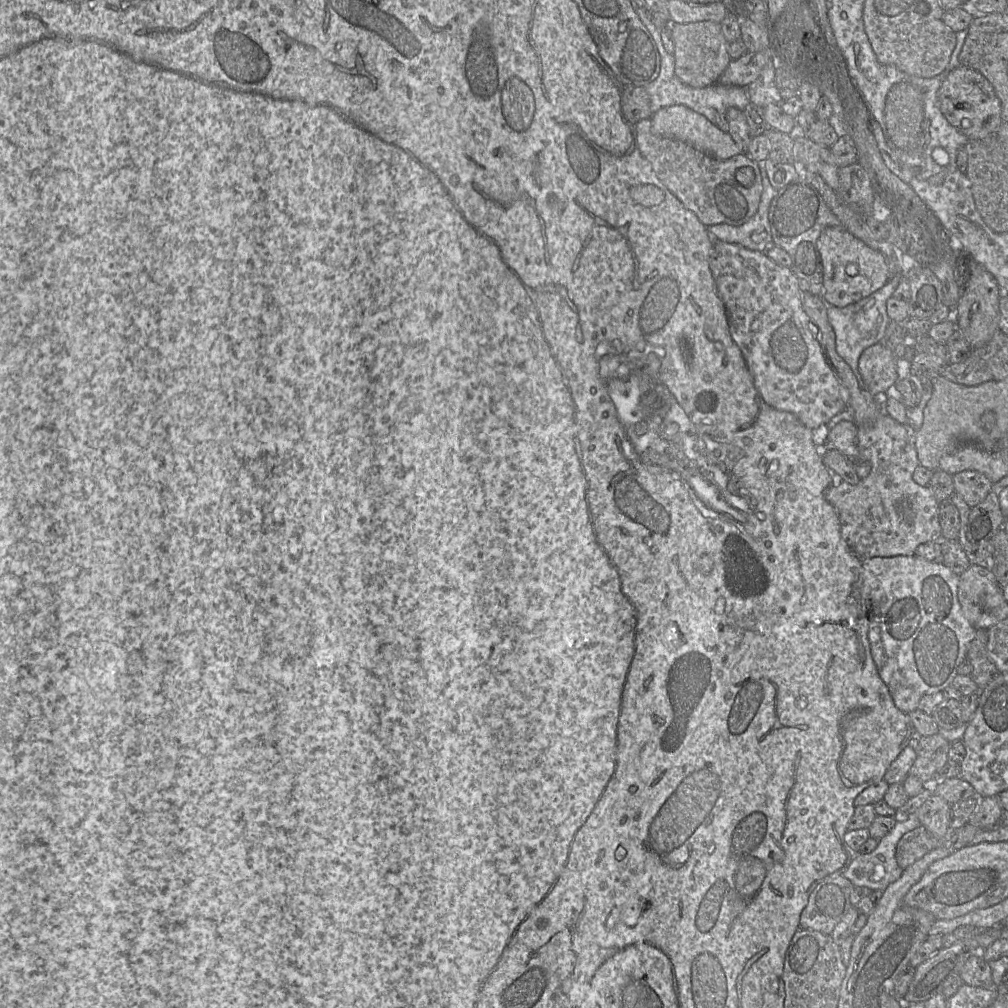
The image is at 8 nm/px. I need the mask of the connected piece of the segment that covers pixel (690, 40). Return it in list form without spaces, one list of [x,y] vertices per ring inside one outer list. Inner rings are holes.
[[[699,21],[686,24],[671,24],[674,41],[674,71],[684,84],[702,88],[718,83],[719,77],[732,60],[728,54],[728,42],[722,34],[720,23]]]

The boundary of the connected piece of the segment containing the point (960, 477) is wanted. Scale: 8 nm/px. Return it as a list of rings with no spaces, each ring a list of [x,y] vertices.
[[[965,470],[952,476],[955,493],[972,508],[983,501],[992,489],[992,482],[983,474]]]

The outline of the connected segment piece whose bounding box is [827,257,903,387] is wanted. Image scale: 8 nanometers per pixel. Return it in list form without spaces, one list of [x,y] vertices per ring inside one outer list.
[[[901,257],[901,270],[897,271],[894,275],[892,275],[889,278],[889,280],[886,282],[886,284],[882,286],[879,290],[845,307],[836,307],[832,305],[827,305],[828,320],[835,333],[836,351],[839,354],[839,356],[849,365],[849,367],[851,368],[853,374],[855,375],[858,381],[858,384],[862,387],[865,387],[865,383],[858,369],[859,357],[864,349],[878,342],[883,341],[885,336],[885,331],[890,322],[890,319],[886,311],[886,302],[888,298],[890,298],[893,295],[893,292],[895,291],[898,284],[900,283],[902,277],[903,276],[902,276],[902,257]]]

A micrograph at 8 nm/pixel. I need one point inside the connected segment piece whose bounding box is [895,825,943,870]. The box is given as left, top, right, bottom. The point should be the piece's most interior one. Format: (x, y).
(913, 845)

